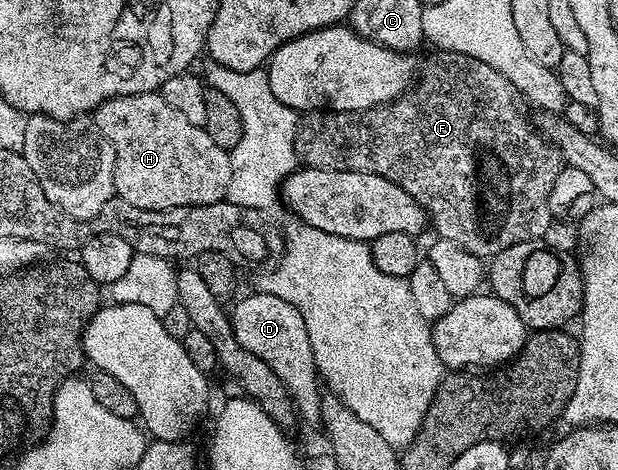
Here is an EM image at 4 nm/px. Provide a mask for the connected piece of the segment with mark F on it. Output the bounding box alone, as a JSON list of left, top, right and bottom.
[296,50,562,260]

